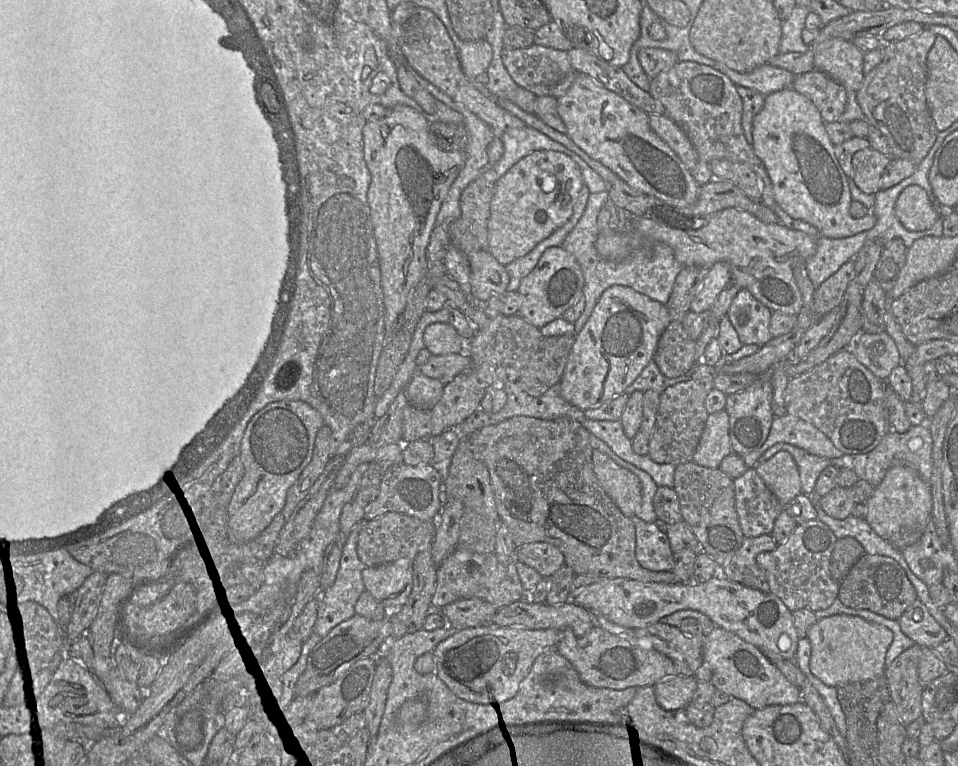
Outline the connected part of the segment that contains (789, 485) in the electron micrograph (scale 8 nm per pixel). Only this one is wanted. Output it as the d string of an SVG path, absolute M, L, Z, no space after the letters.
M780 451L754 469L783 508L802 493L797 465L788 452Z

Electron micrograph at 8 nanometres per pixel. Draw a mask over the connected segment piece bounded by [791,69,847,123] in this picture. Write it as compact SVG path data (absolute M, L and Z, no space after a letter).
M818 69L795 76L791 88L811 100L825 123L837 122L845 110L847 90Z

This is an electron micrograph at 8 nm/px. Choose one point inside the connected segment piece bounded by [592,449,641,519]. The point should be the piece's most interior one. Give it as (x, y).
(623, 487)

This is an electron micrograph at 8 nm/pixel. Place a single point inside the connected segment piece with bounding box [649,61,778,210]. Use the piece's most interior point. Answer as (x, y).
(704, 102)

